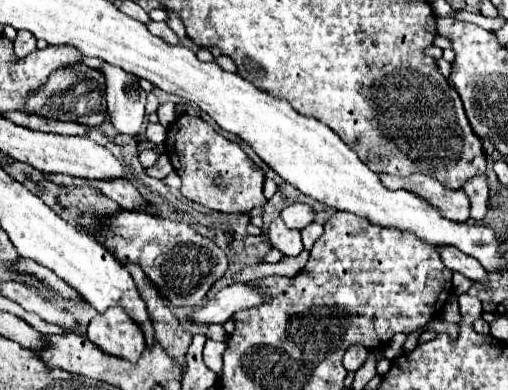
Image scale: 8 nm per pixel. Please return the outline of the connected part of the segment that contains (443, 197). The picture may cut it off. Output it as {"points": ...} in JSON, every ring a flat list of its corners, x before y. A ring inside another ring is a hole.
{"points":[[412,173,408,177,396,177,396,175,380,175,382,183,388,189,406,189,412,191,432,205,436,205,444,217,452,221,466,221,470,219,470,199,462,189,446,189,434,177,424,177,424,173]]}

